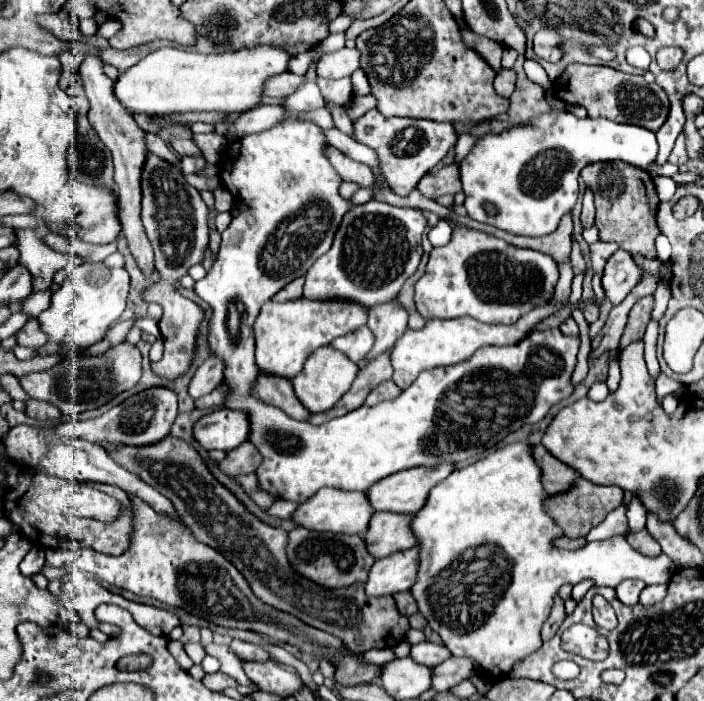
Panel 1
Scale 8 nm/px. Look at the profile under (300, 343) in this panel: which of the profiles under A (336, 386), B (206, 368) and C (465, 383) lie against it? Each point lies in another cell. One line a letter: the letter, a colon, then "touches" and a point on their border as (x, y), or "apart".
A: touches (307, 359)
B: apart
C: touches (254, 336)

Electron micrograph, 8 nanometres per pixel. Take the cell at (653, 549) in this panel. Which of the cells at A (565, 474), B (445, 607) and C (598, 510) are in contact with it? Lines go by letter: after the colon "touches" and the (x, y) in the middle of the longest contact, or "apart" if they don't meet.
A: apart
B: touches (638, 550)
C: apart

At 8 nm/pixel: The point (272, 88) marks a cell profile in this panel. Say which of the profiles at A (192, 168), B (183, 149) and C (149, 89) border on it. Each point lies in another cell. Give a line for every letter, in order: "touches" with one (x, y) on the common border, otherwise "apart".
A: apart
B: apart
C: touches (268, 79)

